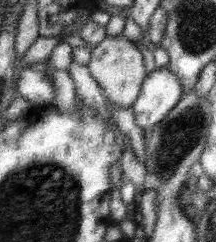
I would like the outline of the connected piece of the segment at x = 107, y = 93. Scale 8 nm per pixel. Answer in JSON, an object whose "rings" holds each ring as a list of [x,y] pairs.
{"rings":[[[122,35],[107,36],[91,48],[87,67],[91,76],[103,89],[103,95],[113,104],[124,106],[124,108],[131,108],[140,95],[144,80],[147,78],[142,51]]]}

